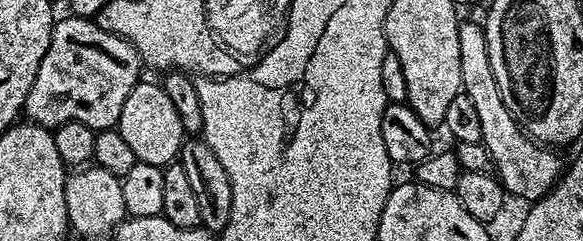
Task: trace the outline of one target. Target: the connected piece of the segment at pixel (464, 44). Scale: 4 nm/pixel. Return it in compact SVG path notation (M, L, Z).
M461 22L458 29L458 61L462 64L462 91L474 104L478 113L478 125L482 129L480 142L484 144L492 159L492 167L499 183L509 196L535 201L547 195L560 179L562 163L553 148L533 141L524 132L506 109L500 96L494 69L490 69L490 49L486 45L486 33L479 22Z

